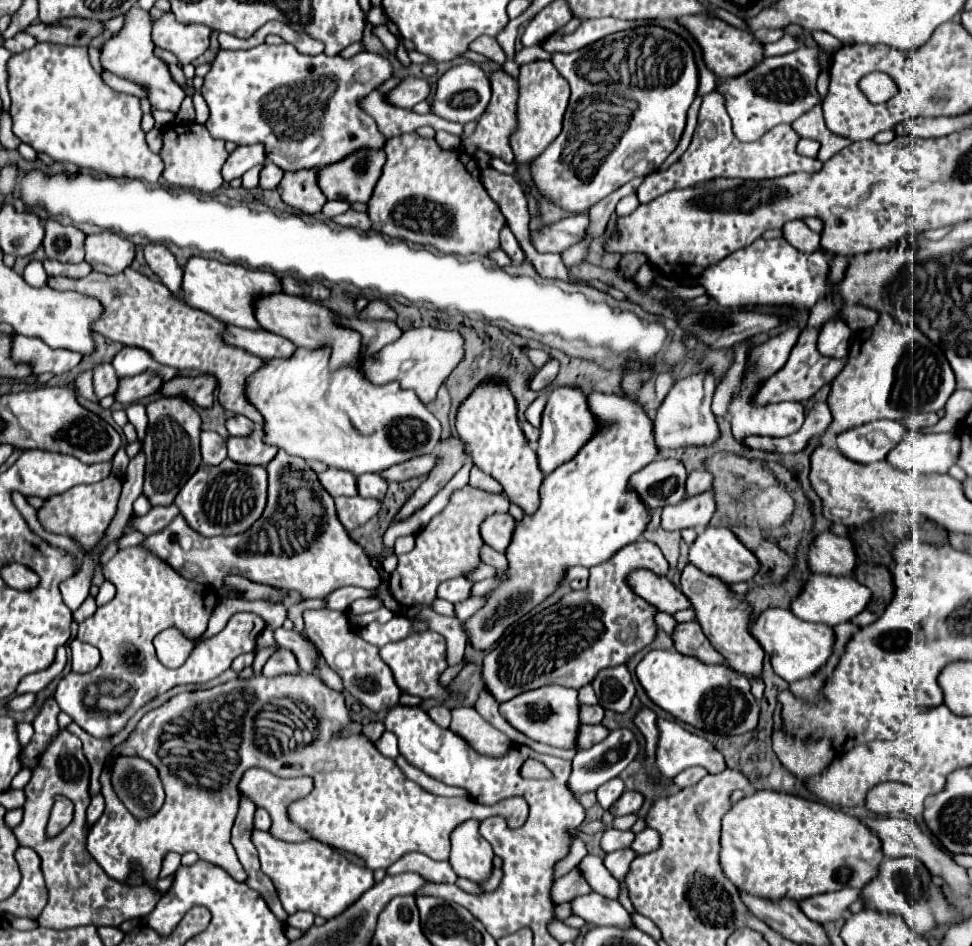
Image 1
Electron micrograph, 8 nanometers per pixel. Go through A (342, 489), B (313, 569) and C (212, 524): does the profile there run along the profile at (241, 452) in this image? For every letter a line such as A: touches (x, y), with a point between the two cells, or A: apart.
A: apart
B: touches (273, 458)
C: touches (244, 463)

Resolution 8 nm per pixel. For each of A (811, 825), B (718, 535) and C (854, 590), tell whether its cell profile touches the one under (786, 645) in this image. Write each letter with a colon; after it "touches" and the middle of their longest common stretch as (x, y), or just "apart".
A: apart
B: apart
C: touches (808, 621)

